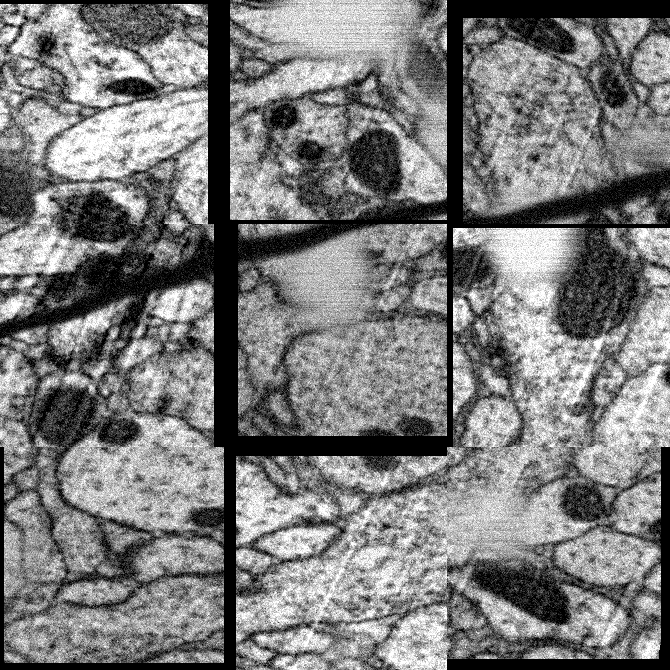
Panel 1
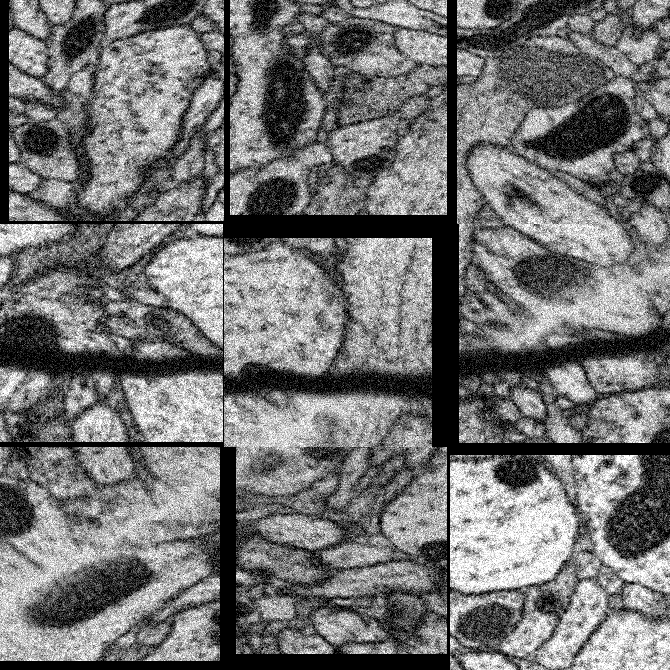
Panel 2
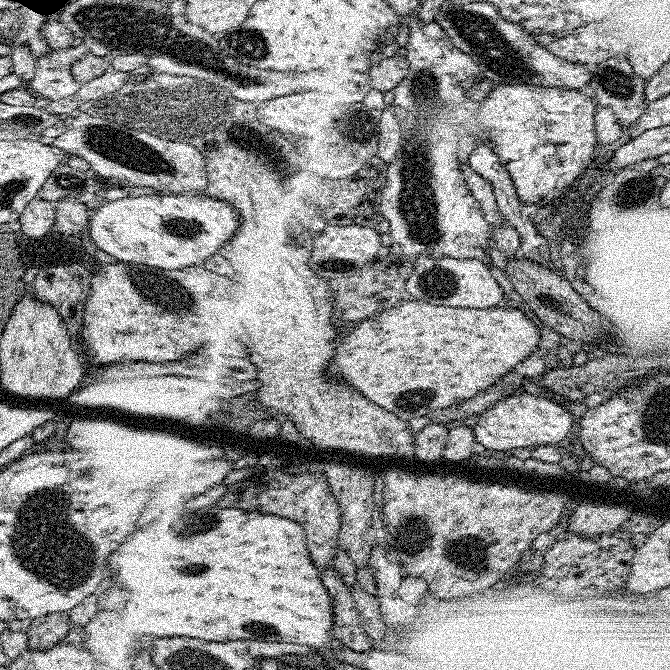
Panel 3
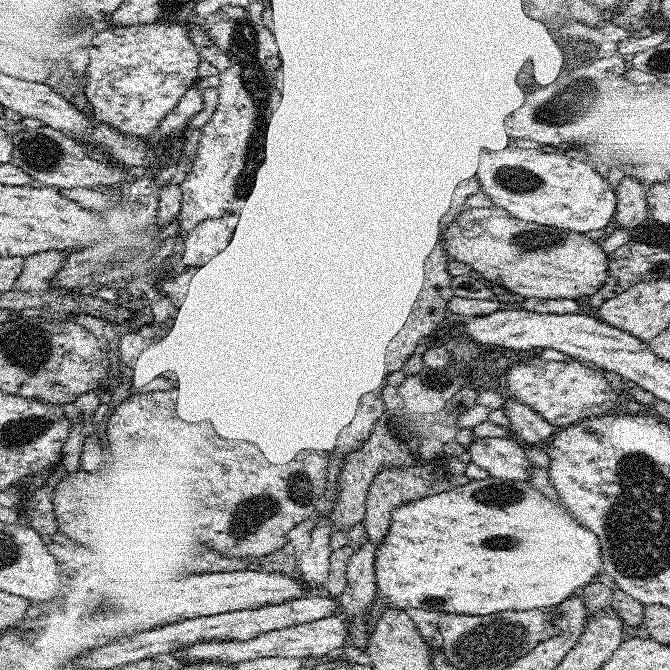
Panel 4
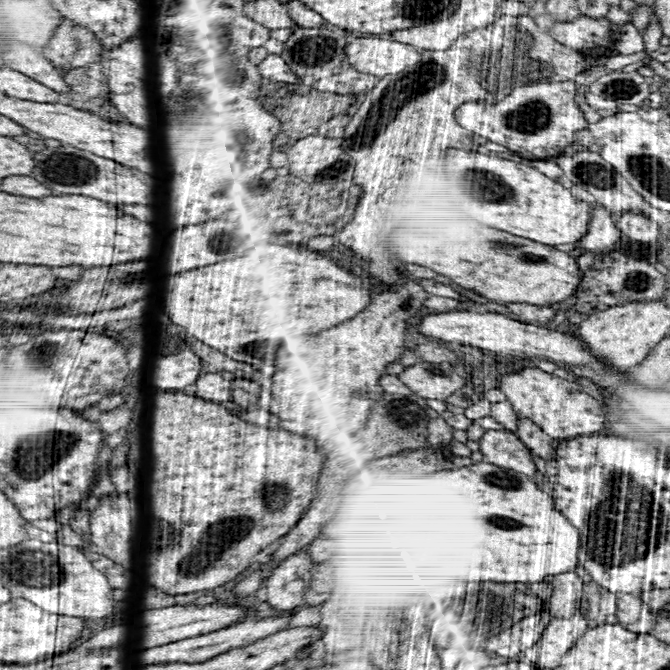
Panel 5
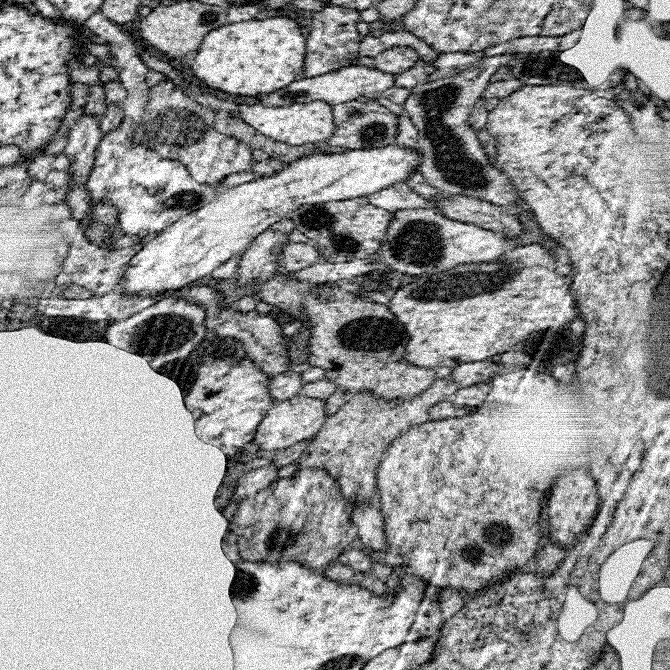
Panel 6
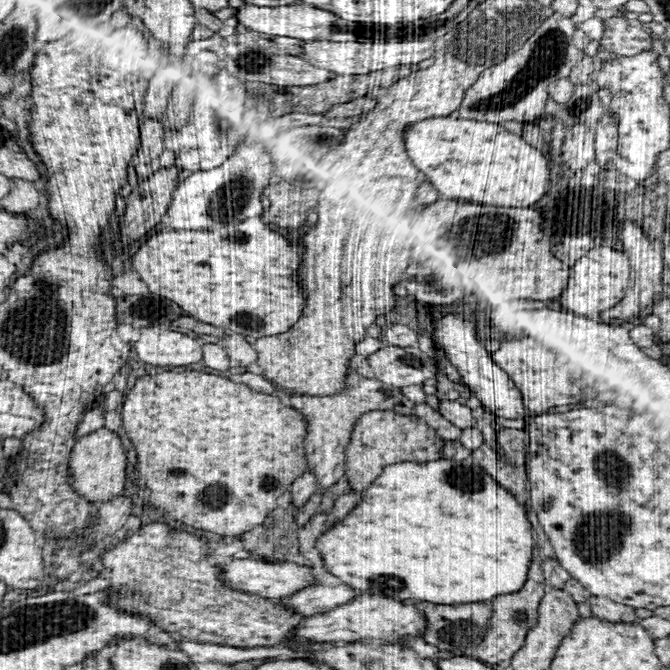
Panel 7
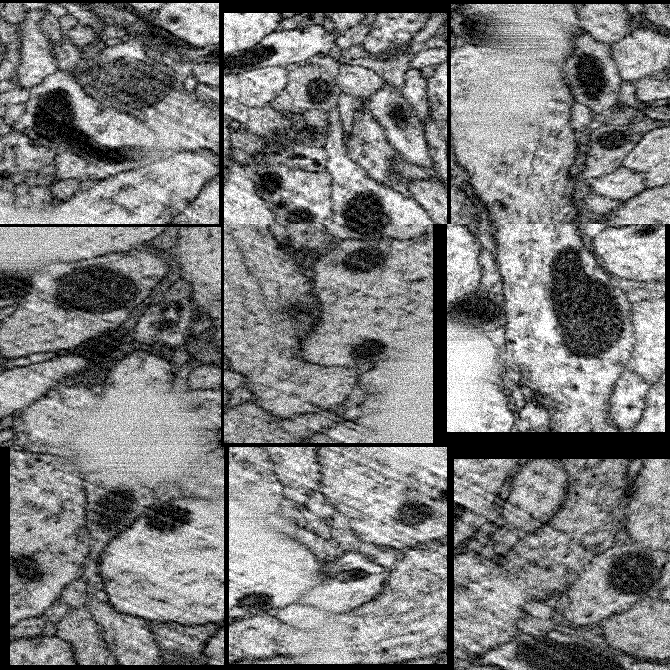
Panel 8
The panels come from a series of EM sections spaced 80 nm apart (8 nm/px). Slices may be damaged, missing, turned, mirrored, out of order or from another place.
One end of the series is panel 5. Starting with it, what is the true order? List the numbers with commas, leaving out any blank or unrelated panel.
5, 4, 3, 2, 7, 8, 1, 6

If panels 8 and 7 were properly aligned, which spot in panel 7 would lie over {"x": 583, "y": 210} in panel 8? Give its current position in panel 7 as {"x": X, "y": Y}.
{"x": 25, "y": 209}

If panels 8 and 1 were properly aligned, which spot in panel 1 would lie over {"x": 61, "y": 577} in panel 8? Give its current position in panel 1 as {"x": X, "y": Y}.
{"x": 14, "y": 469}

